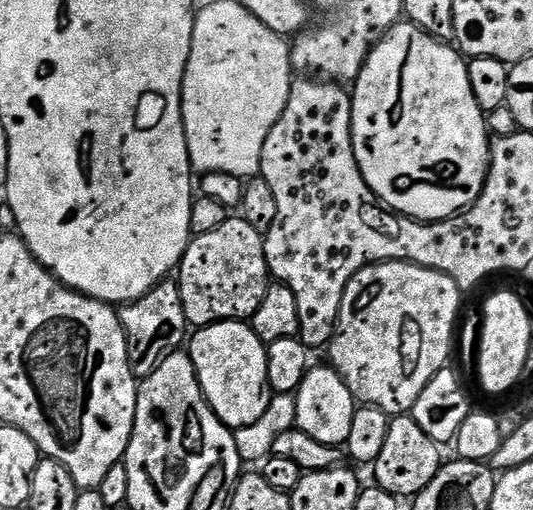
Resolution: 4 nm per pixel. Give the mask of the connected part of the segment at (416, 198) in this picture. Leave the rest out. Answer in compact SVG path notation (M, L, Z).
M399 21L379 39L368 53L368 57L364 61L364 69L360 69L358 78L352 84L350 101L352 105L352 137L360 173L366 184L372 189L372 193L378 198L379 203L389 207L397 214L407 215L409 219L416 219L419 223L439 223L467 211L480 197L480 193L484 189L484 181L488 177L492 136L489 127L486 126L487 112L483 111L482 106L476 101L476 93L472 93L472 81L468 81L466 65L467 60L462 52L451 46L449 42L422 31L414 23Z

